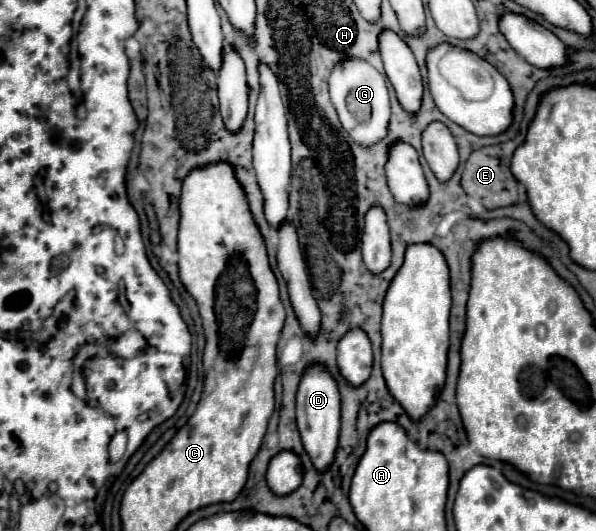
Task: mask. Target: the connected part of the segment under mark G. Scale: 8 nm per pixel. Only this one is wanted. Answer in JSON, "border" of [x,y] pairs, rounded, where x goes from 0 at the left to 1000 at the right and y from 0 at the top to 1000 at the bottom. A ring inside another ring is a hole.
{"border":[[[609,109],[572,113],[569,121],[562,121],[552,143],[552,177],[576,241],[596,267],[616,275],[636,267],[649,252],[649,230],[653,230],[649,151],[639,136],[633,136],[629,124],[616,121]]]}

